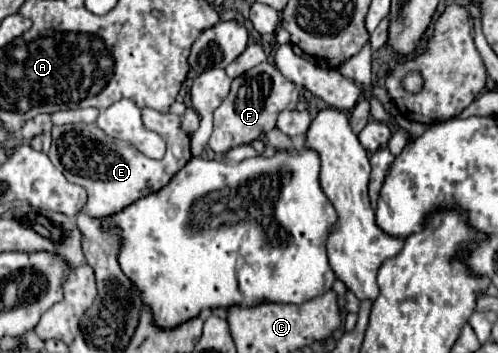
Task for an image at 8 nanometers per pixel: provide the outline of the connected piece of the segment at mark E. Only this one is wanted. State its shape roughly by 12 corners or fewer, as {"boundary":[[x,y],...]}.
{"boundary":[[143,109],[161,161],[95,123],[55,125],[51,163],[109,217],[191,159],[181,117]]}

